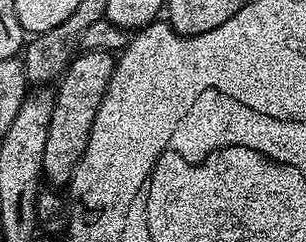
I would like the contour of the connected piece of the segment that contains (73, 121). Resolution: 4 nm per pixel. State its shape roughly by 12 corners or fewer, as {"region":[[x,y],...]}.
{"region":[[75,53],[54,94],[45,181],[65,187],[92,136],[115,61]]}

